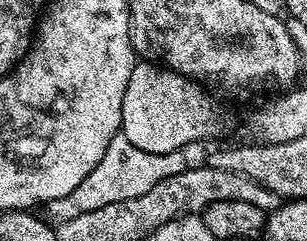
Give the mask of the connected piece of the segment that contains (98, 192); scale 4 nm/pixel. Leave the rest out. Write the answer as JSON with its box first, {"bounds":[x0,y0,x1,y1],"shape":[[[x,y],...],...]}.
{"bounds":[45,136,189,222],"shape":[[[117,136],[105,150],[105,156],[99,161],[97,168],[93,168],[93,172],[89,172],[89,176],[85,176],[85,180],[81,180],[81,184],[77,184],[77,188],[69,192],[69,196],[61,196],[46,203],[45,211],[47,210],[48,214],[46,217],[64,222],[78,214],[105,208],[107,204],[117,204],[133,200],[137,196],[145,196],[145,192],[161,184],[161,180],[169,180],[169,176],[177,176],[182,170],[188,169],[189,161],[187,162],[185,155],[183,150],[174,150],[168,154],[145,152],[129,144],[127,138]]]}

